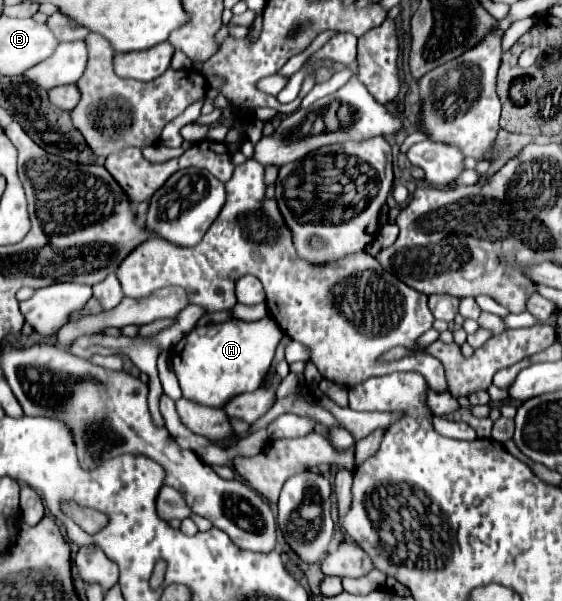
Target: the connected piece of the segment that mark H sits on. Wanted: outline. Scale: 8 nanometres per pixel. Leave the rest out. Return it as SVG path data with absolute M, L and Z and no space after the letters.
M270 316L256 322L226 320L192 330L184 340L180 340L180 344L176 344L176 348L170 350L172 368L178 376L184 398L204 406L222 408L230 398L258 390L260 382L268 374L274 350L282 336L284 332Z

